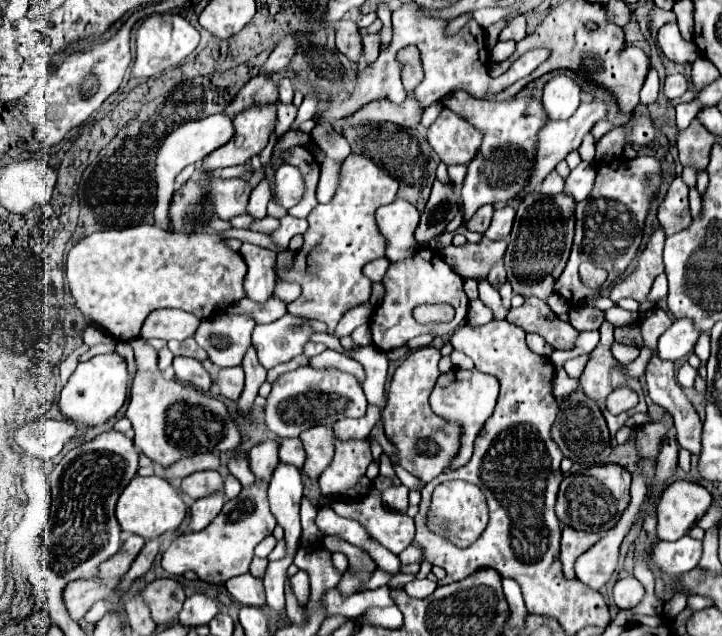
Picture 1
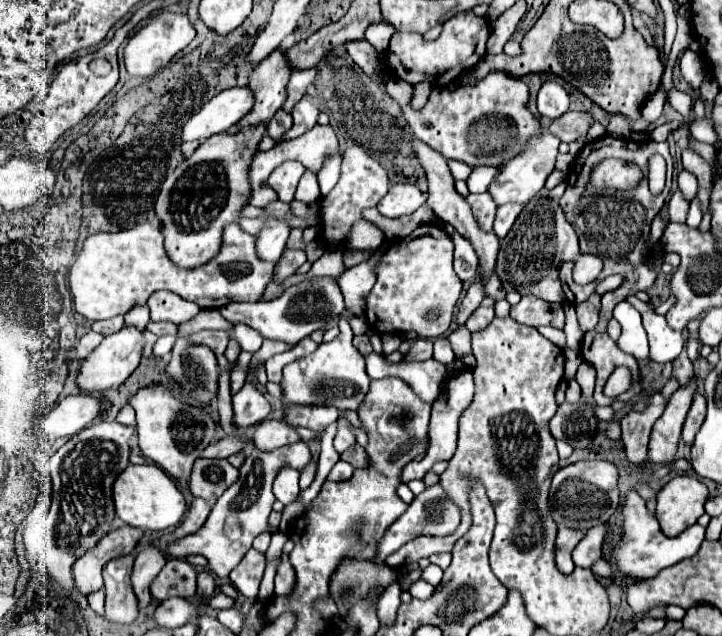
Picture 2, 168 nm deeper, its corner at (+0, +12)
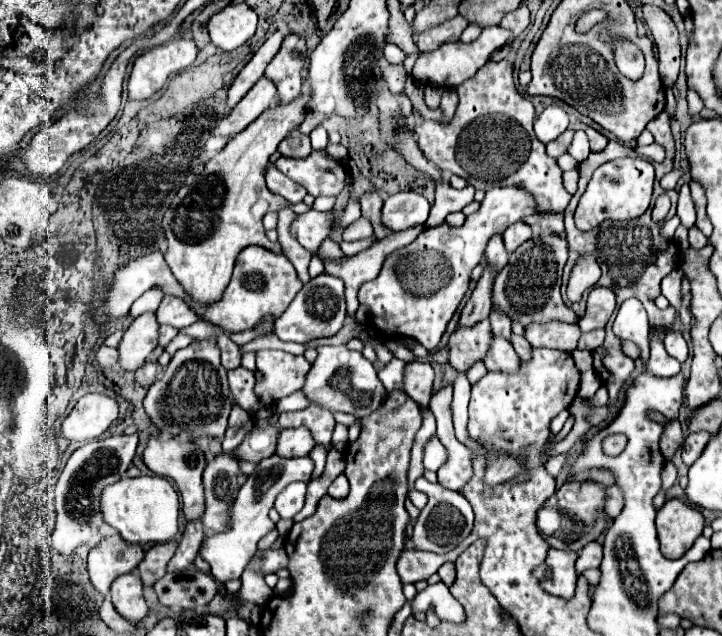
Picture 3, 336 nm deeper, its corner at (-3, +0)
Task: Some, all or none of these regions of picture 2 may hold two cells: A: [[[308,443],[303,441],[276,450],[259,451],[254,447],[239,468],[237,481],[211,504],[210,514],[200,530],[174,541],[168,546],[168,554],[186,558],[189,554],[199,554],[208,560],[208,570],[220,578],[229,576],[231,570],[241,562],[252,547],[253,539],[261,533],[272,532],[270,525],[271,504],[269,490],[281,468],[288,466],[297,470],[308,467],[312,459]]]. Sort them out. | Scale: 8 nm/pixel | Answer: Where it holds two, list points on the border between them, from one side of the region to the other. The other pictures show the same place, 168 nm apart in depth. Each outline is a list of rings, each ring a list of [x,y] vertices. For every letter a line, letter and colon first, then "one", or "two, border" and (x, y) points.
A: one

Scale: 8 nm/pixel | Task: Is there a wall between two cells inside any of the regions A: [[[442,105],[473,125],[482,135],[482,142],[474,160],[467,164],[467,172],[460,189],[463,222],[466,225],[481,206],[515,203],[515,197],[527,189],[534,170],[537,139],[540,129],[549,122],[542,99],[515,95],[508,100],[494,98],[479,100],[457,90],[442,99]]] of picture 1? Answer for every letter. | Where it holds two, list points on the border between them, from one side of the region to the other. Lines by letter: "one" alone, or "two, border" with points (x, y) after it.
A: one

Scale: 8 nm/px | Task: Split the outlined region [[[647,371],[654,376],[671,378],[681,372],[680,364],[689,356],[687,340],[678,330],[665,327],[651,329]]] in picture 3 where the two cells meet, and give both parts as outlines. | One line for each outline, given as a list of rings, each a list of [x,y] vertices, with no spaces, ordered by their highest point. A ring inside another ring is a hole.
[[[665,327],[651,329],[649,339],[650,357],[647,364],[647,371],[650,371],[654,376],[671,378],[681,372],[681,362],[666,351],[664,345],[665,331]]]
[[[666,328],[664,345],[666,351],[671,353],[671,355],[676,358],[676,360],[679,360],[679,362],[683,363],[687,360],[686,358],[689,356],[687,340],[685,340],[683,334],[678,330],[668,330]]]

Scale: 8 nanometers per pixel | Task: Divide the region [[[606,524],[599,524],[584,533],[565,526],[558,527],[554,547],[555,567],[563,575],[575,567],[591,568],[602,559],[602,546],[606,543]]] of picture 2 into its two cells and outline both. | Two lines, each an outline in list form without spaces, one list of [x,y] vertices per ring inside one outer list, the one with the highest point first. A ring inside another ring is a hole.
[[[599,524],[584,533],[583,539],[572,552],[575,567],[590,569],[596,560],[602,559],[602,546],[606,543],[605,533],[606,524]]]
[[[565,526],[558,527],[554,547],[555,567],[563,575],[568,575],[575,569],[572,552],[575,546],[583,539],[584,532],[572,530]]]

